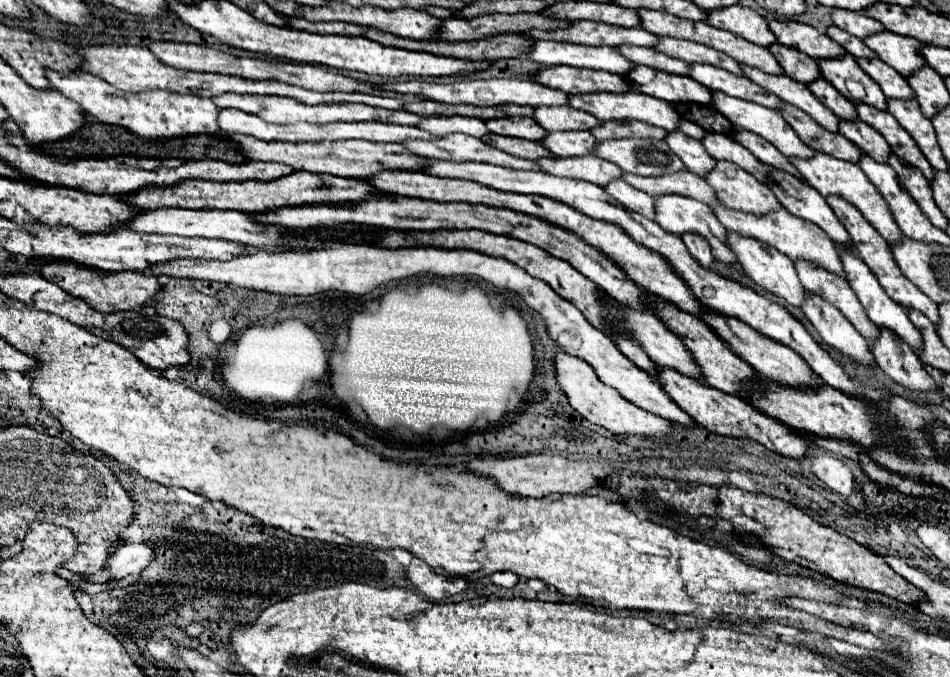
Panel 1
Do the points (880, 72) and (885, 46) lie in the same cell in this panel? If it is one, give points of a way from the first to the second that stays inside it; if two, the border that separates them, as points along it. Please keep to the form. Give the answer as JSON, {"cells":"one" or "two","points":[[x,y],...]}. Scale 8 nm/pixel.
{"cells":"two","points":[[876,56],[881,61],[887,63],[887,65],[893,67],[897,73],[907,78]]}

